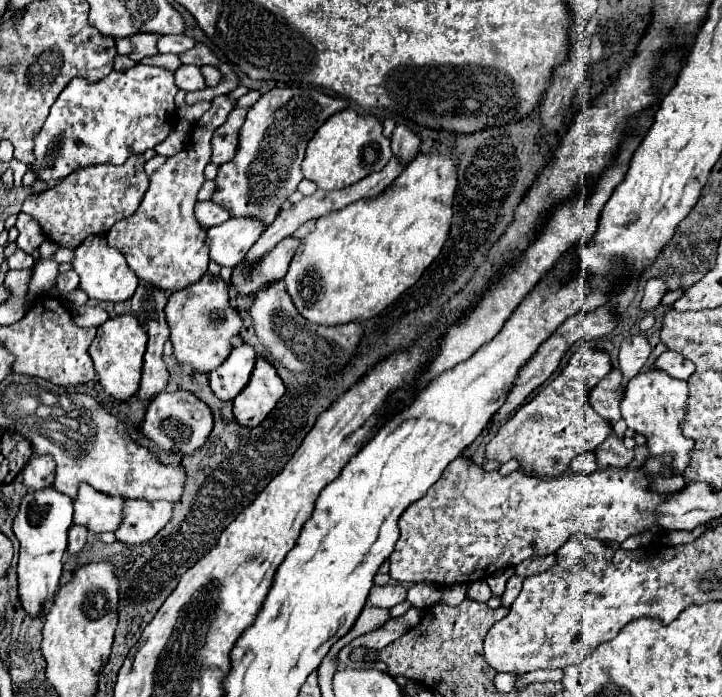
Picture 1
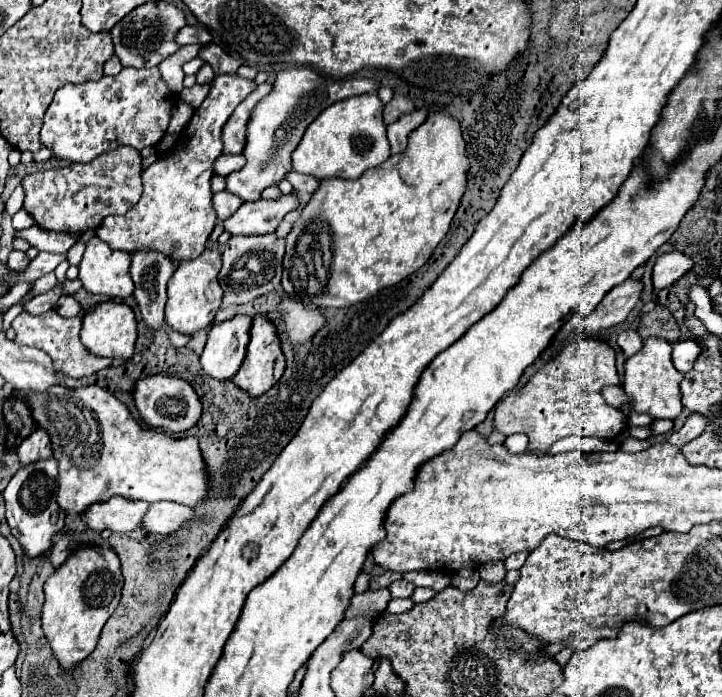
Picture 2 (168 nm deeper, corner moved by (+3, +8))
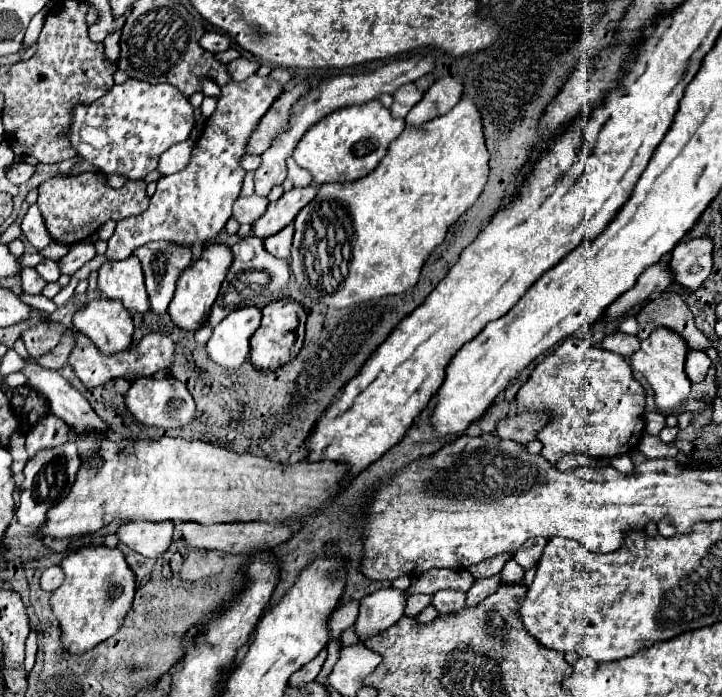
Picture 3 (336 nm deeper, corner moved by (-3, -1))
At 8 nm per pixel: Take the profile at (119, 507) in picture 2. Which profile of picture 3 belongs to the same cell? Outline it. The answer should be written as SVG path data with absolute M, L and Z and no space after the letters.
M129 521L117 529L117 537L129 549L145 557L159 557L171 545L175 537L175 525L171 521Z

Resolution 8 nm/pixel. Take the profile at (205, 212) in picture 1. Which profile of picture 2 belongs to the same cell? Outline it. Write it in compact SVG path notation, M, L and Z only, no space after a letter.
M227 190L217 192L217 194L213 196L213 206L215 206L215 210L217 210L219 220L227 220L241 204L243 204L243 200L241 200L239 196L227 192Z

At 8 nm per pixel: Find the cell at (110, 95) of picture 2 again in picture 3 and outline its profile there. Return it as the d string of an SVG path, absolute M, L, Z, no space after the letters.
M127 79L89 105L77 105L69 111L71 125L59 133L67 139L81 159L103 173L129 179L145 177L157 167L159 155L171 145L185 141L193 129L193 105L177 87L169 83L151 85L139 79Z

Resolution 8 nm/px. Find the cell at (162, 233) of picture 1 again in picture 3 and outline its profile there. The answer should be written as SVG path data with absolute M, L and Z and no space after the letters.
M251 75L249 79L239 83L229 81L227 85L223 85L217 109L205 121L205 131L193 147L189 165L179 173L163 175L157 181L157 191L151 197L147 211L137 217L119 221L115 233L107 241L107 252L96 255L95 259L85 263L71 277L69 284L53 298L54 303L58 307L64 305L75 294L77 283L89 279L89 275L98 271L99 265L105 263L105 259L127 259L137 247L149 241L169 241L181 247L195 247L197 243L205 245L207 241L211 241L225 227L227 219L231 217L231 207L239 197L245 177L245 171L239 167L239 159L241 155L245 155L247 139L257 125L257 119L265 115L281 89L283 87L271 77L257 75Z

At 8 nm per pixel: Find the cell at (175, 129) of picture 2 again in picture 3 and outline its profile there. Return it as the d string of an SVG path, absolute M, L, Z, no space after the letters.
M185 139L185 141L173 145L171 149L167 149L165 155L159 157L157 171L159 171L161 175L171 175L171 173L181 171L181 169L189 163L189 155L191 155L193 145L195 145L195 143L193 143L191 139Z

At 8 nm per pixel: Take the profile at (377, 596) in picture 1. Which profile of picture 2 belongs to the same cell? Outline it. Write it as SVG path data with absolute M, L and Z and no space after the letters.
M395 580L395 582L389 586L389 590L391 590L391 596L393 596L393 598L411 598L411 594L413 594L413 590L415 590L415 584L405 582L405 580Z

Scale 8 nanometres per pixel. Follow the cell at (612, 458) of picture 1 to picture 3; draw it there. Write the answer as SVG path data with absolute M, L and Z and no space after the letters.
M643 435L637 449L647 457L647 459L657 459L657 457L677 457L677 447L675 443L663 443L659 437Z

